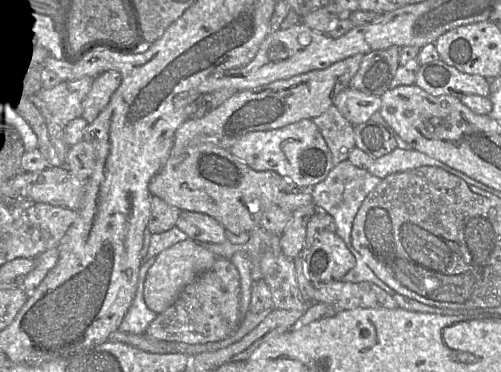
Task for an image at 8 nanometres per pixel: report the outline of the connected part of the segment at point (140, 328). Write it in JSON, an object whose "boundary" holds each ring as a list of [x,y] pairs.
{"boundary":[[[151,258],[146,264],[141,265],[139,270],[137,289],[133,302],[128,309],[123,321],[120,324],[121,332],[130,334],[143,334],[148,325],[158,314],[151,311],[144,300],[144,281],[149,269],[155,263],[155,258]]]}

